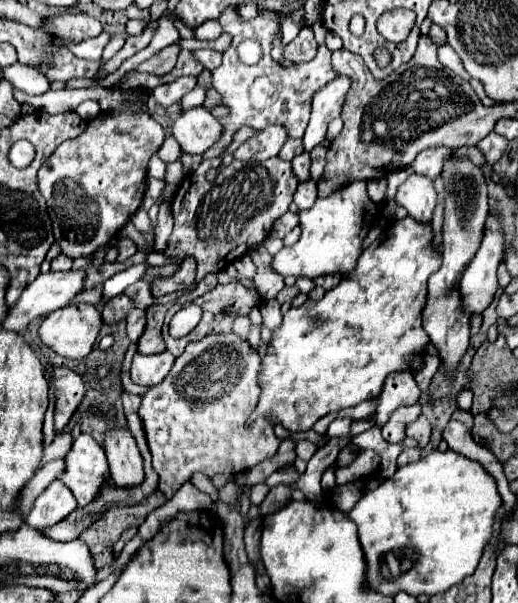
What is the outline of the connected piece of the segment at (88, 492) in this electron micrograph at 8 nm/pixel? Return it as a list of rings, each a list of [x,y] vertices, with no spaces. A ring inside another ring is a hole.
[[[79,435],[65,457],[65,471],[59,475],[59,481],[71,489],[79,507],[85,507],[93,501],[107,477],[109,467],[103,447],[91,435]]]

